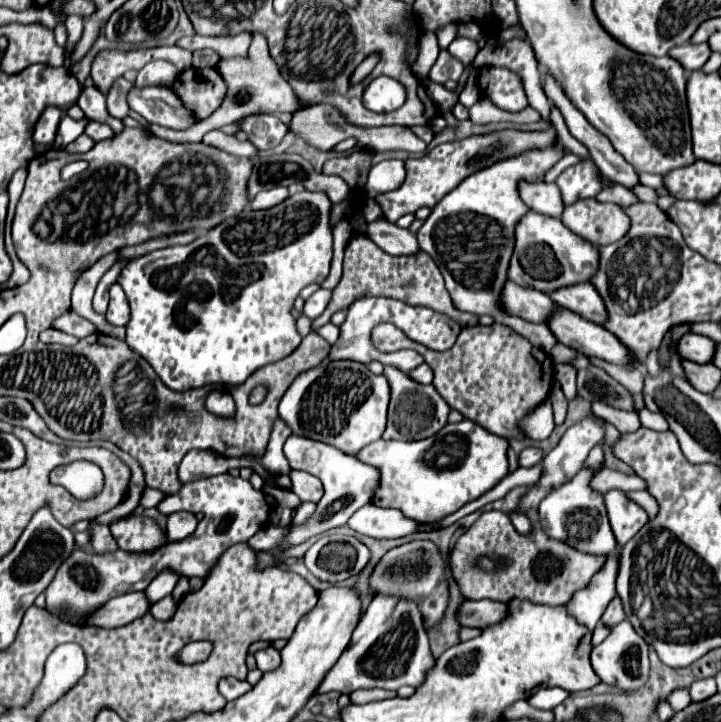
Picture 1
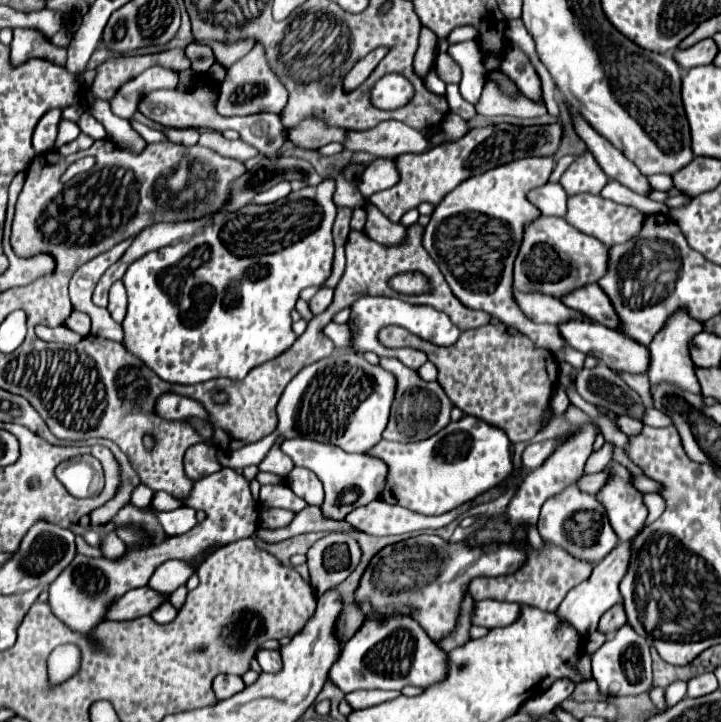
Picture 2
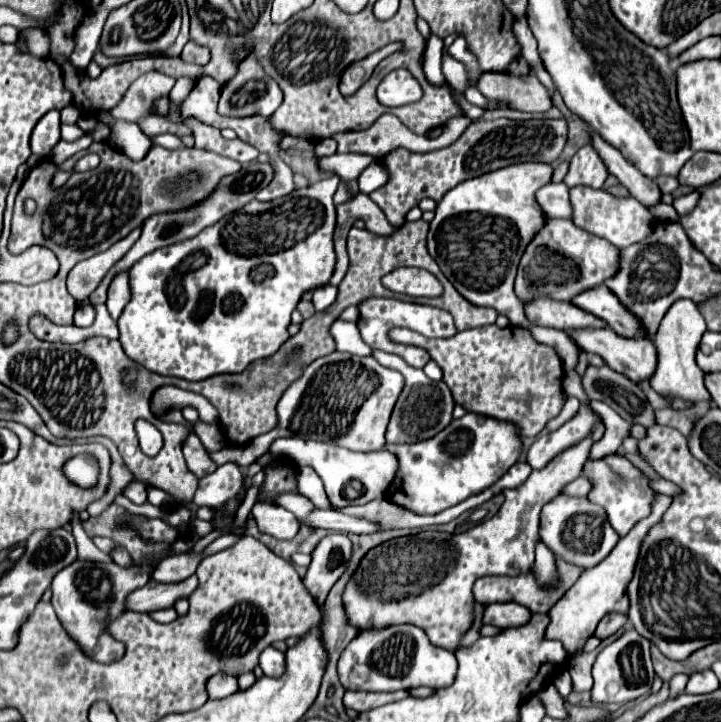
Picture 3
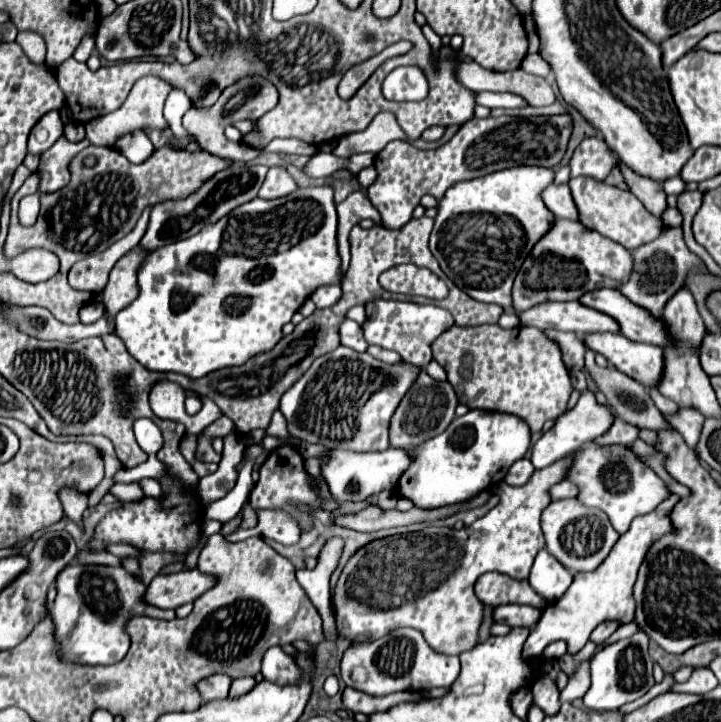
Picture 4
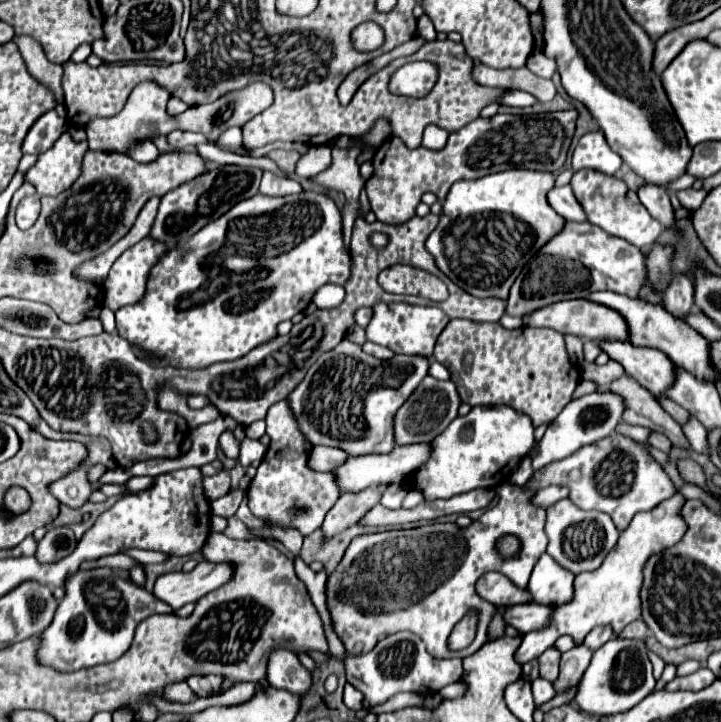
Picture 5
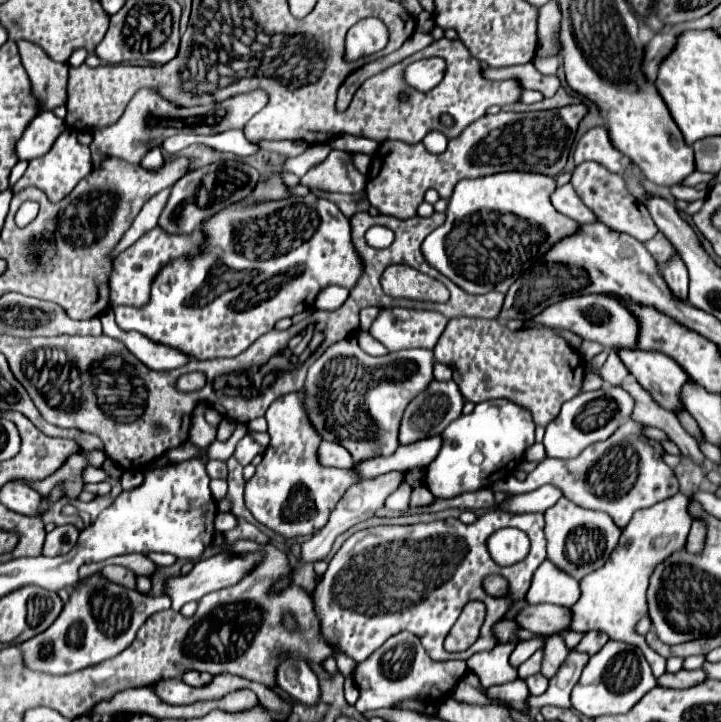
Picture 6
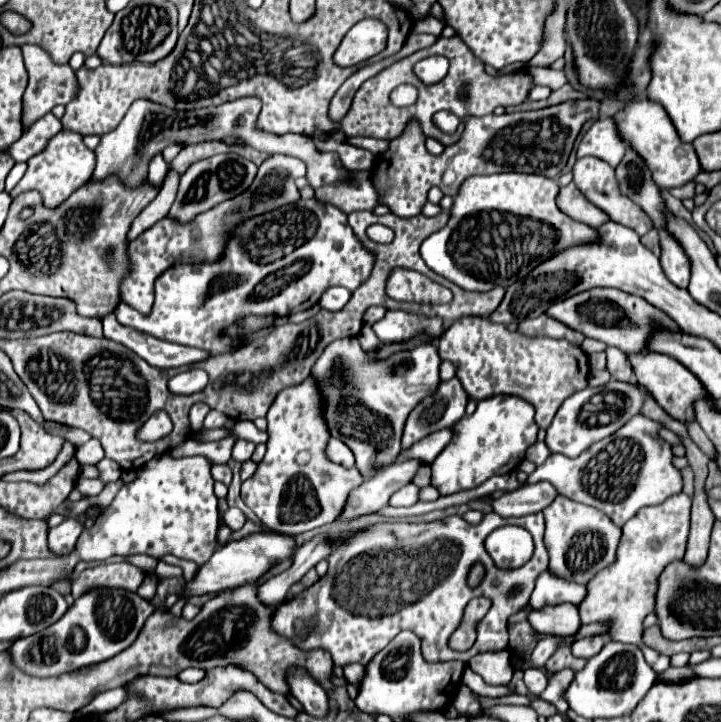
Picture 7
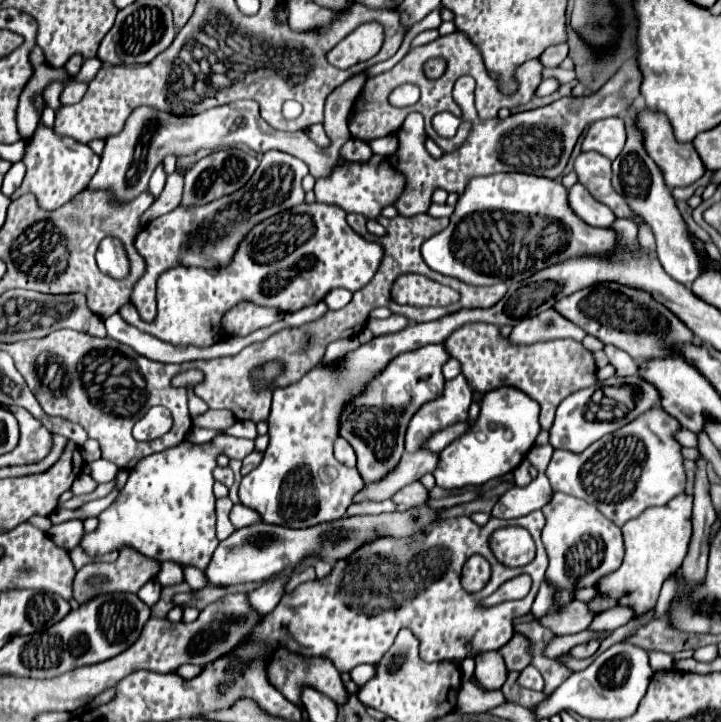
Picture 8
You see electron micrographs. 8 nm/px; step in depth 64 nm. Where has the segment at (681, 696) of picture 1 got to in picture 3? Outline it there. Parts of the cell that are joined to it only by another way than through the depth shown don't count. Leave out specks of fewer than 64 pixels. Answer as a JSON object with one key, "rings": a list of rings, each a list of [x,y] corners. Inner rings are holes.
{"rings":[[[676,674],[672,680],[670,680],[670,696],[676,696],[676,694],[682,694],[684,692],[684,686],[688,682],[688,674]]]}

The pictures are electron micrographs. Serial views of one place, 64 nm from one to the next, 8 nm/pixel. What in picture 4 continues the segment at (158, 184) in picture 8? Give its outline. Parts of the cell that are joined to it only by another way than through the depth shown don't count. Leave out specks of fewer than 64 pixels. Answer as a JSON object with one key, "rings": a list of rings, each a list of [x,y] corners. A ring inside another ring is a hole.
{"rings":[[[136,130],[134,134],[126,134],[124,138],[120,138],[116,142],[116,150],[120,150],[130,162],[140,164],[140,162],[144,162],[144,160],[148,160],[152,156],[154,146],[152,146],[150,138],[142,130]]]}

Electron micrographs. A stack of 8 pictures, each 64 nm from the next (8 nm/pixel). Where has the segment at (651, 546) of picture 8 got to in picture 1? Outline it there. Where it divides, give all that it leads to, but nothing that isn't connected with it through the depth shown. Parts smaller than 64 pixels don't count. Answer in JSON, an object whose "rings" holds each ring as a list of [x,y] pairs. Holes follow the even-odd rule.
{"rings":[[[630,492],[628,494],[632,500],[636,500],[636,504],[640,504],[646,512],[648,512],[648,516],[650,518],[654,518],[656,516],[656,512],[658,512],[658,504],[656,504],[656,498],[650,494],[650,492]],[[612,554],[606,558],[604,566],[600,568],[600,572],[596,572],[596,576],[590,580],[590,584],[582,590],[576,590],[572,594],[572,600],[566,604],[568,614],[572,618],[576,618],[578,624],[584,624],[588,630],[594,630],[600,616],[604,614],[604,610],[608,608],[608,604],[612,602],[612,598],[616,598],[616,572],[620,564],[620,554]]]}

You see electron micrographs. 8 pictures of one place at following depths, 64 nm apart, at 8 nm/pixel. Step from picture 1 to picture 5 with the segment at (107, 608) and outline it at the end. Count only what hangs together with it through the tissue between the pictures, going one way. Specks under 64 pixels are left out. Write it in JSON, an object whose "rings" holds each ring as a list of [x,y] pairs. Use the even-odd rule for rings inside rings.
{"rings":[[[198,562],[192,572],[172,572],[156,580],[154,596],[168,602],[172,610],[188,602],[200,600],[204,594],[228,584],[234,578],[234,564],[228,562]]]}

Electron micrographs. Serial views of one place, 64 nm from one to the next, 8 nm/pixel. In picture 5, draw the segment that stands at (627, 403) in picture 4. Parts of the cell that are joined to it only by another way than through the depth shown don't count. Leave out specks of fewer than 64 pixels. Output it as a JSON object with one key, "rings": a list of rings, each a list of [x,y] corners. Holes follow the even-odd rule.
{"rings":[[[624,374],[622,378],[614,380],[610,384],[610,390],[624,396],[626,400],[626,412],[624,412],[624,422],[636,424],[636,426],[646,426],[654,432],[662,432],[664,436],[670,438],[670,442],[676,448],[686,448],[690,450],[690,442],[682,430],[682,426],[668,416],[658,404],[658,400],[642,388],[632,376]]]}

